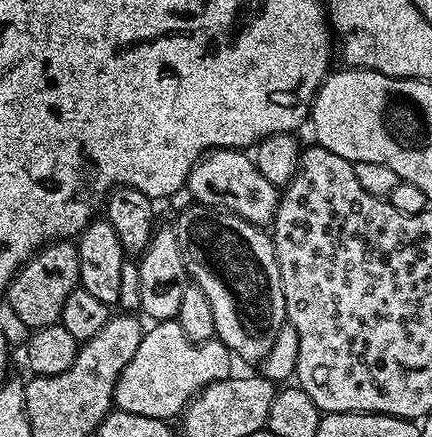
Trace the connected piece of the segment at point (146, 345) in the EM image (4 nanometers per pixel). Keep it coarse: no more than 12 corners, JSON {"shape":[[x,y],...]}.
{"shape":[[158,321],[124,365],[114,407],[181,416],[231,378],[230,350]]}

